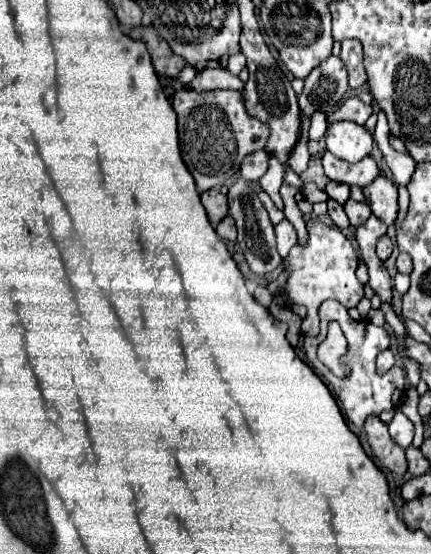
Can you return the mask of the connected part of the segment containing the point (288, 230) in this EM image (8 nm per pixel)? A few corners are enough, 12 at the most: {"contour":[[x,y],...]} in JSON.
{"contour":[[289,220],[275,226],[277,252],[285,258],[297,244],[297,232]]}

